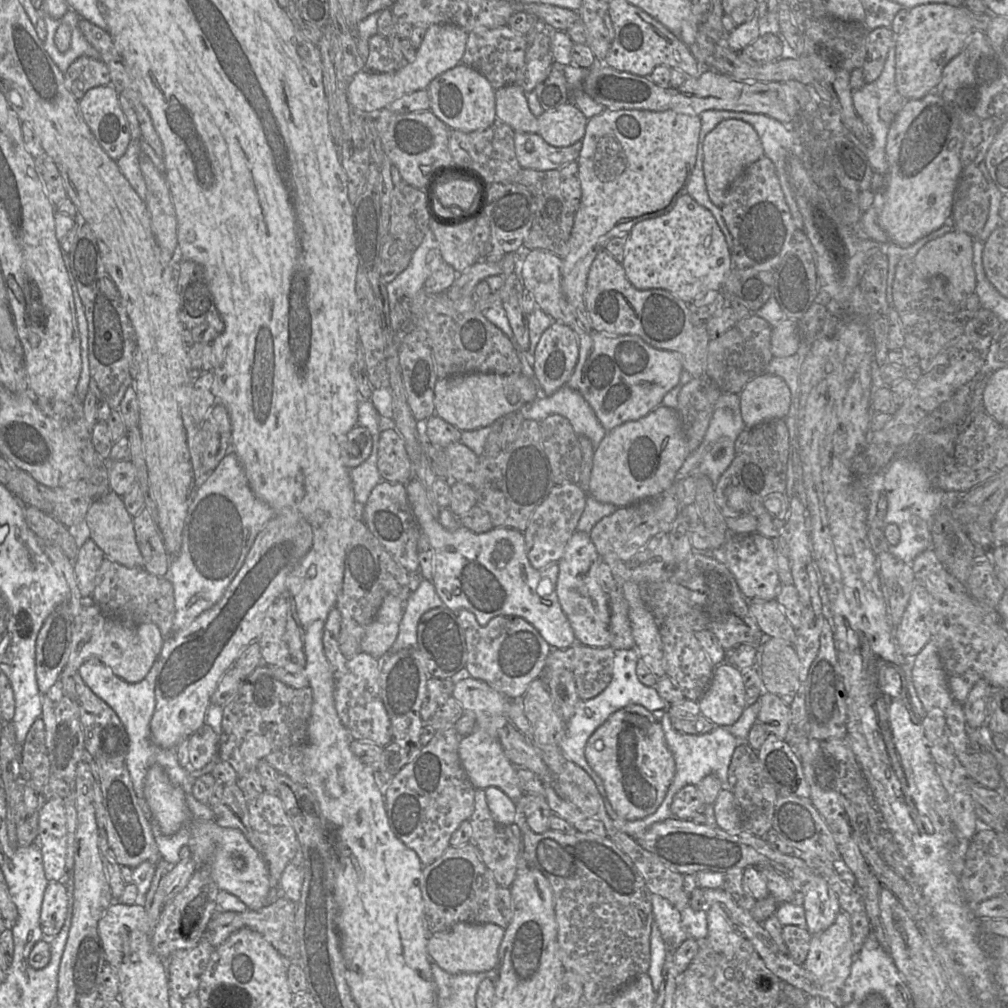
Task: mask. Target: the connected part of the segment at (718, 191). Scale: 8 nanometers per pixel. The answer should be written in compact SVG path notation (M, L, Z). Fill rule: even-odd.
M726 119L706 135L703 153L707 193L712 203L721 207L730 184L746 167L764 156L764 149L757 132L749 123L739 119Z

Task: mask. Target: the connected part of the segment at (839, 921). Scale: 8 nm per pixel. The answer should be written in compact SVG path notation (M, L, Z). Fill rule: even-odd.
M841 911L829 928L812 935L809 952L803 966L807 971L815 975L820 983L843 985L850 976L854 958L851 922L847 914Z

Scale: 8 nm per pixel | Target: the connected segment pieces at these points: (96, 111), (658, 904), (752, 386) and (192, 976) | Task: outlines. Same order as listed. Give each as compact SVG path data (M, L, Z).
M111 84L91 88L79 100L79 108L99 145L117 161L132 138L116 89Z
M657 894L651 895L653 921L658 925L662 938L666 944L667 951L676 950L688 939L704 940L708 934L706 911L693 910L686 905L683 910L677 910L668 900Z
M764 373L749 381L739 394L740 410L747 429L767 420L785 419L791 391L779 376Z
M205 932L196 947L172 953L166 960L170 993L178 994L183 1000L191 994L197 993L201 976L214 949Z

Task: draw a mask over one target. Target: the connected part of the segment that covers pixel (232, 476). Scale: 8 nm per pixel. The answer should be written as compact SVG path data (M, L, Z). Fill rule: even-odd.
M230 451L197 489L185 519L180 551L171 558L168 579L174 589L173 633L186 628L221 599L256 536L275 514L254 494L238 457Z

